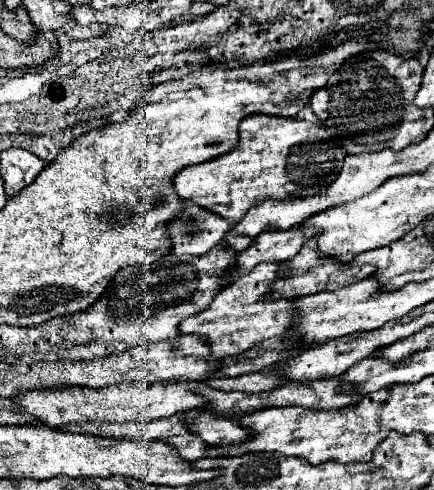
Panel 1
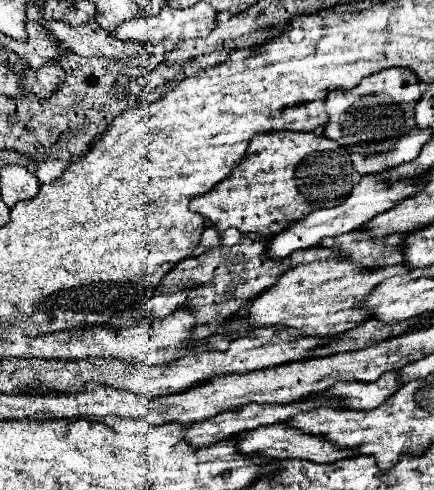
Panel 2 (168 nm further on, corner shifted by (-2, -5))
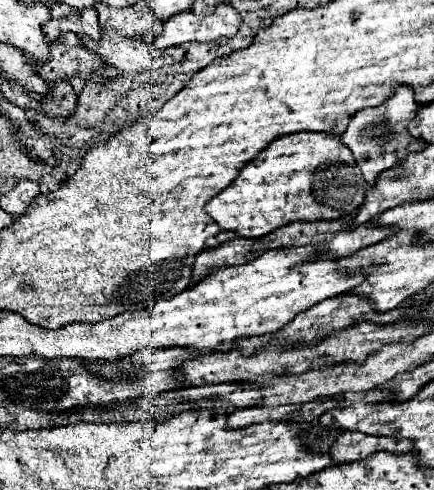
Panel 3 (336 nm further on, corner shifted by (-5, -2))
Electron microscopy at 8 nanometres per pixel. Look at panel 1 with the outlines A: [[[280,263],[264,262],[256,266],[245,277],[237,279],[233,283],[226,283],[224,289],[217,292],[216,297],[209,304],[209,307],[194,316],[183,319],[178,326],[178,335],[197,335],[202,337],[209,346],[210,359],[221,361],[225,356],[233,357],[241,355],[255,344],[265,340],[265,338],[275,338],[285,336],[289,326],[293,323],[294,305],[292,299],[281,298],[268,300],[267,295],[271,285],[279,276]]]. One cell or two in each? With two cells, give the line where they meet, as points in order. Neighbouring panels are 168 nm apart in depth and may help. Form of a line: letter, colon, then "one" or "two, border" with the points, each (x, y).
A: one

